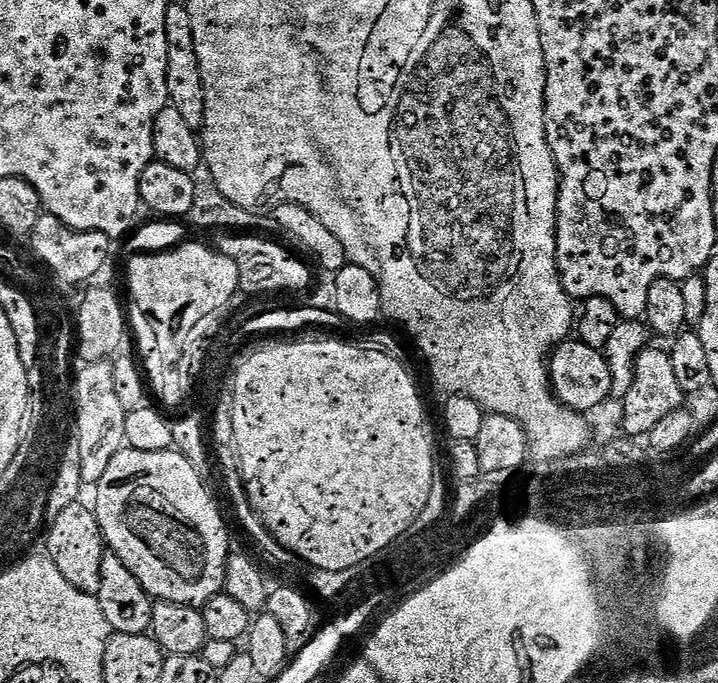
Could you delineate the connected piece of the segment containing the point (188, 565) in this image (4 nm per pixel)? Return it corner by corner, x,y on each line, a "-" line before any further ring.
126,446
121,452
114,454
114,462
110,462
106,474
102,474
102,478
94,486
94,492
96,492
94,511
104,535
105,545
115,552
118,558
122,558
122,562
126,562
130,574
134,574
134,578
138,578
138,582
142,582
142,586
148,591
149,596
157,601
169,600
175,604
203,606
212,596
221,595
222,589
225,587
225,576
230,557
228,528
224,525
224,516
220,513
219,506
212,501
212,496
208,493
208,488
204,485
204,481
206,481
205,477
196,472
191,462
179,450
147,452
146,450
134,450

